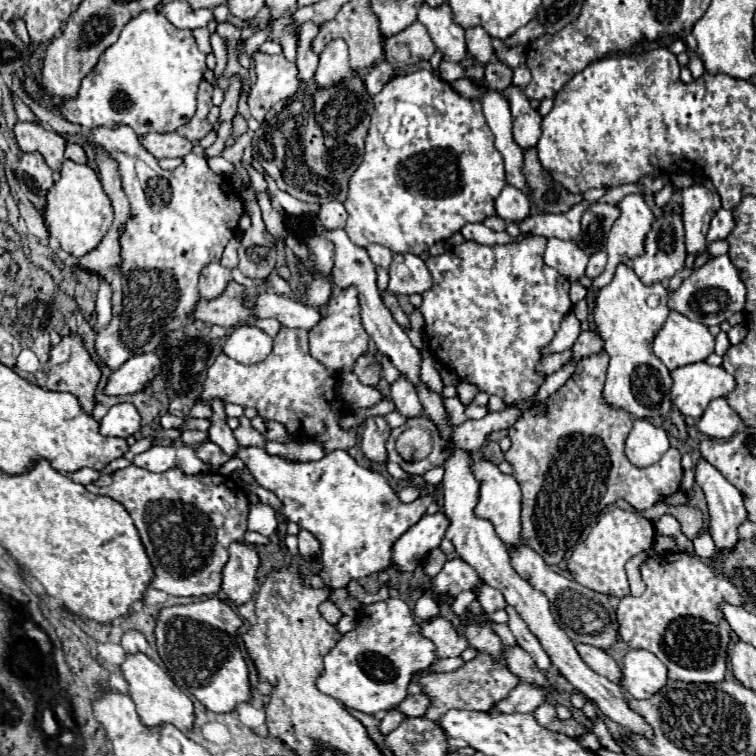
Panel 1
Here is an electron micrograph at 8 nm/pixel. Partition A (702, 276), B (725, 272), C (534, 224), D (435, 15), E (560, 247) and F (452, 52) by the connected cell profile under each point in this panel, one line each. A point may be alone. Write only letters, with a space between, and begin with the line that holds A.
A B
C
D F
E

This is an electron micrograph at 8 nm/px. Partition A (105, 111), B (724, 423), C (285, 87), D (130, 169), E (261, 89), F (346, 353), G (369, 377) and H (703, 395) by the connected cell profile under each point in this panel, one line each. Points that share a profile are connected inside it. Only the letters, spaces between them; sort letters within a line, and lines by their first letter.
A
B
C E
D
F
G
H

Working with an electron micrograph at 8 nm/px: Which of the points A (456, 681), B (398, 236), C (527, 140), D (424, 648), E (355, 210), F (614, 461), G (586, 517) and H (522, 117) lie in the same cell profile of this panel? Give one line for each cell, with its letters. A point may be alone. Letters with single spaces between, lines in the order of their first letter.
A
B E
C H
D
F G

